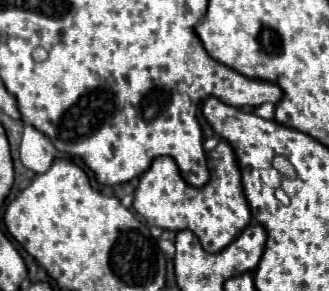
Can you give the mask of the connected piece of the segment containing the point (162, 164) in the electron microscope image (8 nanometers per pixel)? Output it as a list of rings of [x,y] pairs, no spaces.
[[[219,141],[207,157],[211,160],[211,179],[203,187],[183,183],[171,157],[157,157],[139,179],[133,209],[147,221],[147,225],[171,231],[191,229],[207,253],[219,253],[247,227],[251,221],[251,211],[241,187],[241,171],[231,145],[227,141]]]

